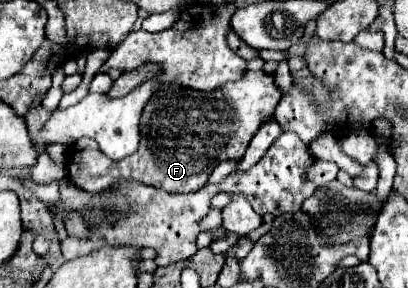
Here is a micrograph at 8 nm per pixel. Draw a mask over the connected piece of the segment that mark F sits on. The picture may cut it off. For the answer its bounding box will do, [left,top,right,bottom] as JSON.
[67,70,281,192]

